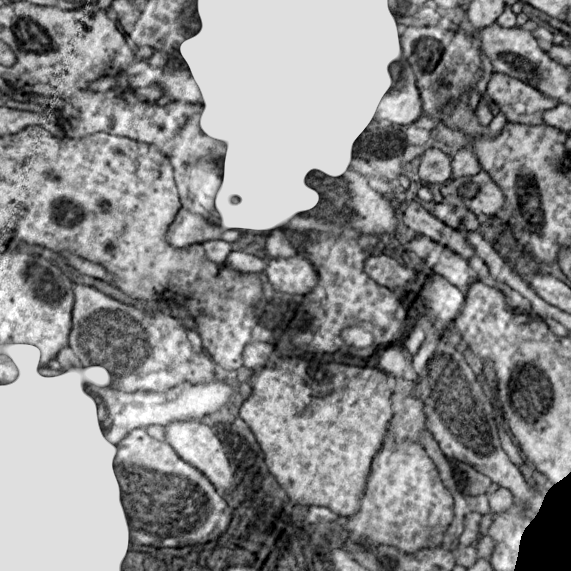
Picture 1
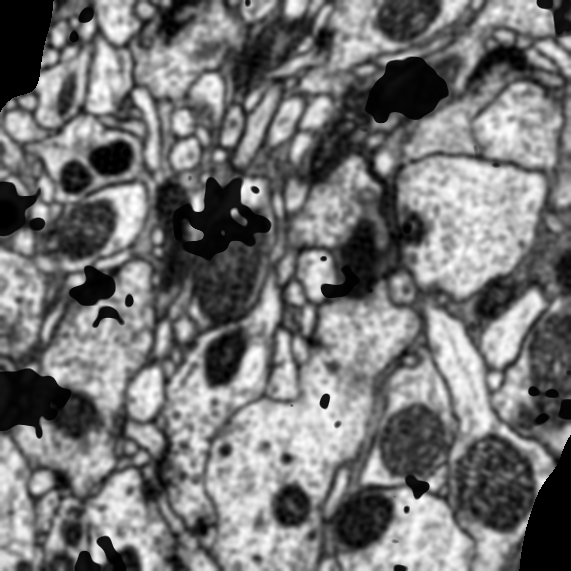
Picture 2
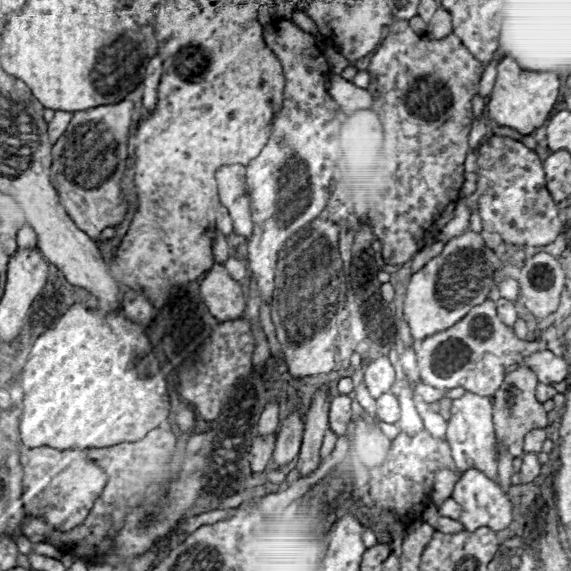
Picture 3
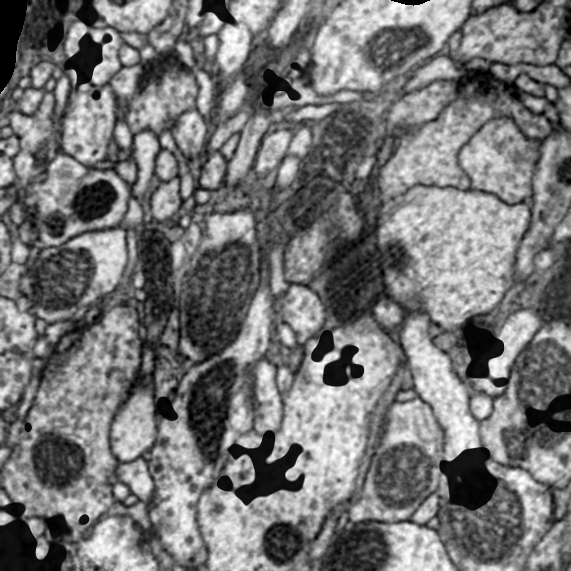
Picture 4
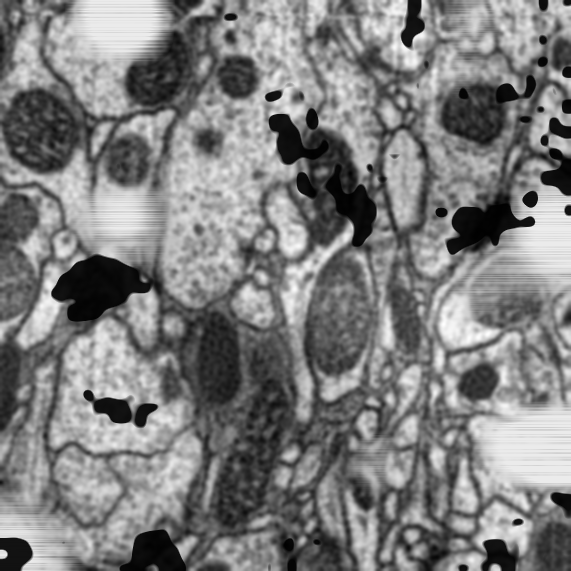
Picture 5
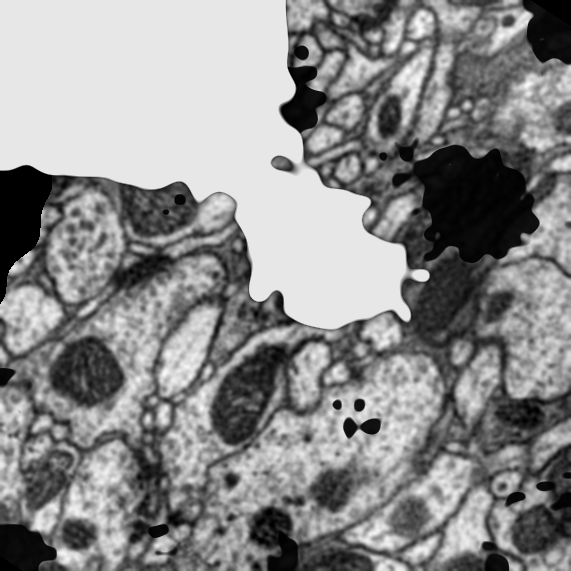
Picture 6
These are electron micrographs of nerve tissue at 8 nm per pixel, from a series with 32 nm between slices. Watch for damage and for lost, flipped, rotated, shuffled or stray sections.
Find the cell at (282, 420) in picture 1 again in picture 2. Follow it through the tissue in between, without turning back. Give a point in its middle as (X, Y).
(462, 220)

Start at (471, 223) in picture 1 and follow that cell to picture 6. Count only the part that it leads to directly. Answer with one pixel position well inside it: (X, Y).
(349, 167)

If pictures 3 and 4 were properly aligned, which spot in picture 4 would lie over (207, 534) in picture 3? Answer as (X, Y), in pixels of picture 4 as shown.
(368, 81)

